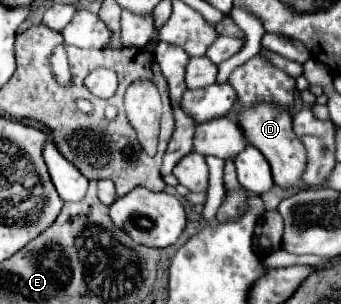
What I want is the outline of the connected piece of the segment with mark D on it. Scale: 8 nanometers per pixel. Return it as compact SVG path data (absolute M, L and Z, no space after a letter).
M256 105L252 109L242 109L240 115L236 115L236 121L244 129L248 143L262 151L262 155L268 159L272 167L274 183L282 189L308 189L308 185L302 179L302 173L306 169L306 149L292 131L292 117L284 113L282 109L276 109L274 105Z

